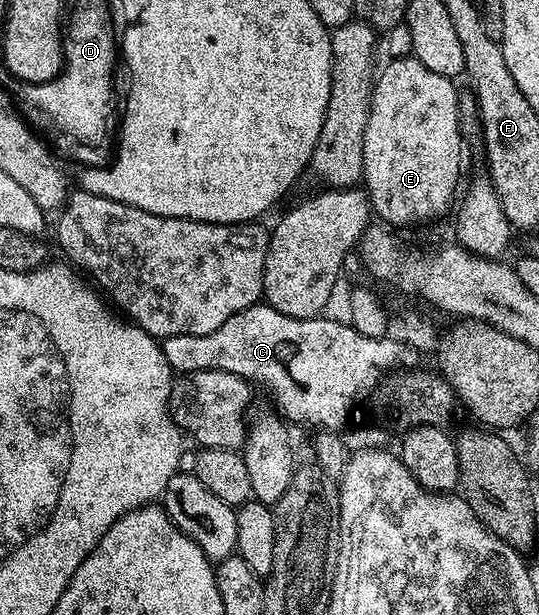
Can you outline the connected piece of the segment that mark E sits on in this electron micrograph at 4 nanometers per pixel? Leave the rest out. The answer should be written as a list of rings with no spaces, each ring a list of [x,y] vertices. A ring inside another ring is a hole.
[[[414,56],[405,58],[391,58],[388,66],[378,71],[375,79],[375,90],[371,94],[371,111],[365,128],[365,148],[363,149],[363,176],[362,185],[365,187],[367,201],[371,203],[371,209],[379,214],[388,227],[411,226],[414,222],[427,222],[430,218],[439,218],[447,209],[452,209],[451,201],[456,201],[459,186],[459,165],[463,162],[463,141],[465,135],[459,125],[459,96],[460,91],[455,90],[456,83],[445,76],[437,76],[437,72],[429,72],[425,64],[421,64]]]

